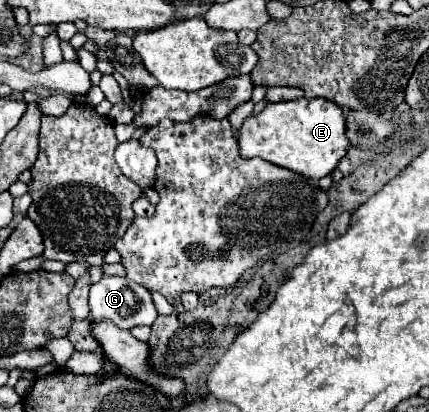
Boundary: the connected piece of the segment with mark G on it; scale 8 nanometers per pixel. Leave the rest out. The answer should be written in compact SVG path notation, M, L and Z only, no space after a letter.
M102 277L98 283L90 287L90 311L94 321L110 321L118 329L134 329L138 325L152 325L158 317L156 307L152 303L152 295L142 285L134 285L124 277Z

